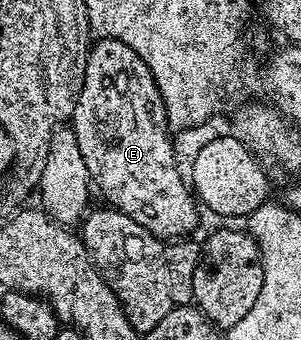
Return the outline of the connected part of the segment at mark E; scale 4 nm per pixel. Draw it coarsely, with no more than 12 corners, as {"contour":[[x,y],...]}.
{"contour":[[91,44],[70,120],[89,180],[161,241],[191,236],[158,85]]}

